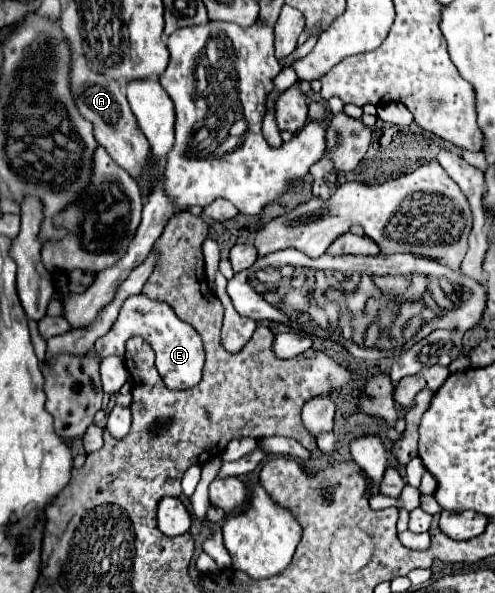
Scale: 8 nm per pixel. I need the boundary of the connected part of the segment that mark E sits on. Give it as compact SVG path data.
M143 293L127 297L115 325L109 329L107 335L103 335L95 343L95 351L101 359L111 357L111 355L117 355L123 359L125 343L131 337L143 337L145 341L149 341L149 345L153 347L153 351L157 355L157 371L169 389L185 391L185 389L195 387L201 381L201 373L203 373L203 365L205 365L203 341L189 323L183 323L175 315L175 311L167 305L167 301L155 301Z

